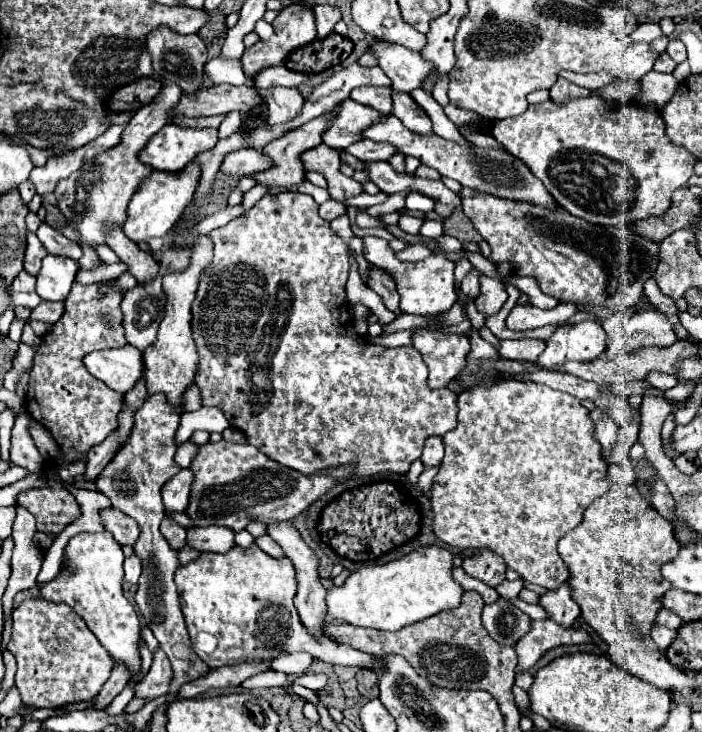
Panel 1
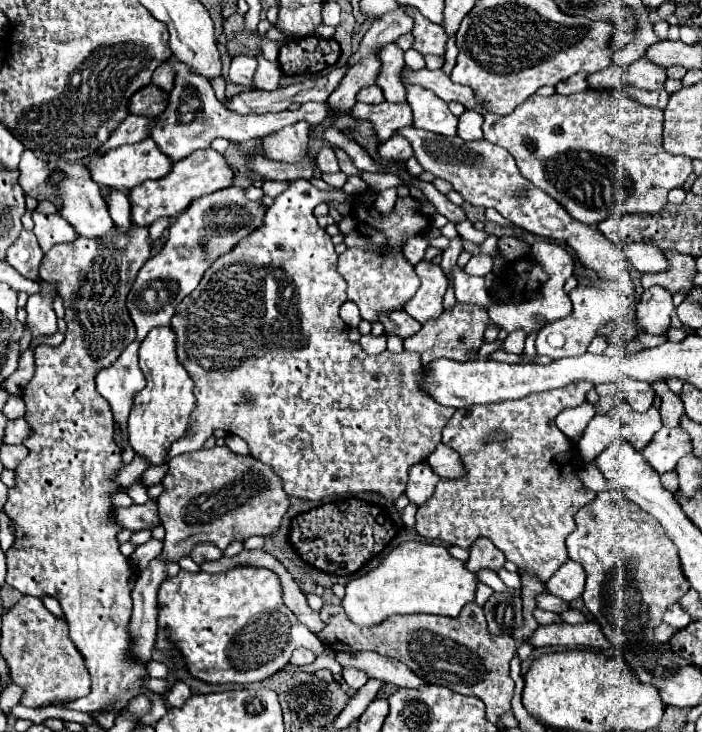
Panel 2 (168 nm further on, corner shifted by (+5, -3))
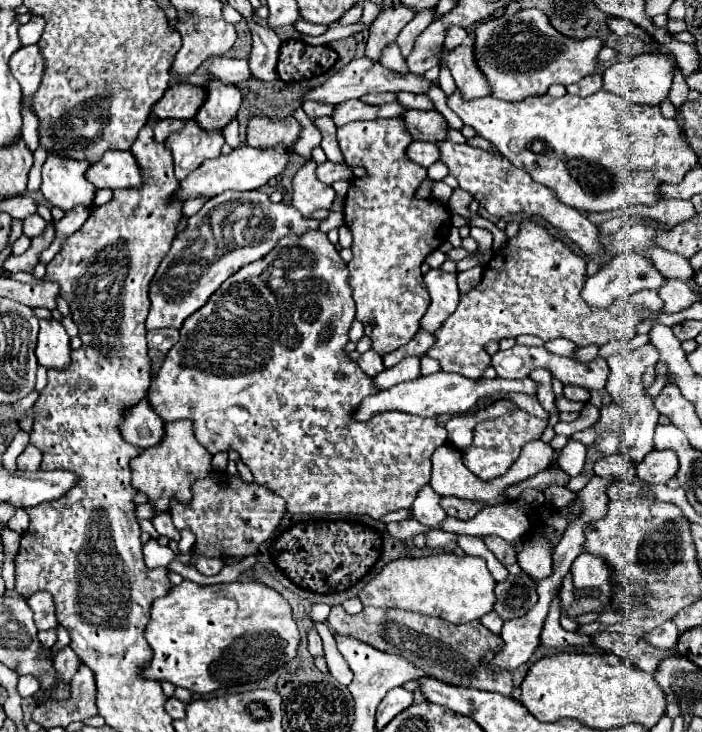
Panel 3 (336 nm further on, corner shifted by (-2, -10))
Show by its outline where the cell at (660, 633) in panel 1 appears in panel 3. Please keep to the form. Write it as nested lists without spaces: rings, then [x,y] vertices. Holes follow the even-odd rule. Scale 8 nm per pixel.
[[[664,622],[662,626],[658,626],[656,630],[650,632],[648,636],[648,642],[656,648],[674,648],[676,642],[678,642],[678,630],[676,630],[676,624],[674,622]]]

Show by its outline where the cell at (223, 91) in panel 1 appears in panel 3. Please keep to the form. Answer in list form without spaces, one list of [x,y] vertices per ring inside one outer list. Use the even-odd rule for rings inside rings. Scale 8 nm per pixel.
[[[362,56],[362,58],[354,58],[348,66],[344,66],[342,70],[338,70],[334,76],[330,76],[322,86],[316,86],[316,88],[310,88],[304,96],[302,96],[302,102],[306,100],[316,100],[316,102],[322,102],[322,104],[342,104],[346,100],[352,100],[352,98],[360,98],[364,94],[378,94],[378,92],[400,92],[400,90],[406,90],[406,92],[414,92],[414,94],[424,94],[424,90],[428,90],[432,82],[428,82],[424,76],[420,74],[396,74],[388,68],[384,68],[382,64],[374,64],[370,58]]]

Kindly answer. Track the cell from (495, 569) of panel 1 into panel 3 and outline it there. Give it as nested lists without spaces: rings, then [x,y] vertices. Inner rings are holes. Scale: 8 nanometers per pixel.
[[[486,536],[484,544],[504,566],[516,564],[516,550],[512,550],[512,546],[508,542],[504,542],[502,538],[498,538],[498,536]]]

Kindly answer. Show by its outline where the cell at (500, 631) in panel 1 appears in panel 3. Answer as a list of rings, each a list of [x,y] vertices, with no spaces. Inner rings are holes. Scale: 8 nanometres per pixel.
[[[528,574],[508,576],[506,582],[496,584],[496,614],[508,622],[514,618],[522,618],[538,600],[536,582],[528,578]]]

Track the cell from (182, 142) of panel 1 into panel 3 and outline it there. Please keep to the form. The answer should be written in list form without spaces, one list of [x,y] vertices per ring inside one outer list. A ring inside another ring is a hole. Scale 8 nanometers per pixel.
[[[108,150],[100,162],[92,164],[86,178],[96,188],[140,188],[144,184],[142,170],[130,150]]]

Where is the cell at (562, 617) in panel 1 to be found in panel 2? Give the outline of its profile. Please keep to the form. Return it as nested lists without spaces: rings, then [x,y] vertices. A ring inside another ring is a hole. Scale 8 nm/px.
[[[567,561],[557,569],[557,575],[553,575],[547,581],[547,591],[555,597],[561,597],[563,601],[571,603],[573,599],[581,597],[585,587],[585,571],[577,561]]]

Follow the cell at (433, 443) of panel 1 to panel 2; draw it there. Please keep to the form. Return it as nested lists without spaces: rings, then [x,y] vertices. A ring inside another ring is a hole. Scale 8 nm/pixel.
[[[421,461],[421,463],[413,465],[411,471],[409,471],[409,481],[407,481],[405,495],[409,497],[409,501],[415,507],[423,507],[431,499],[431,495],[435,491],[435,485],[439,483],[439,477],[429,469],[431,467],[427,467],[427,463]]]

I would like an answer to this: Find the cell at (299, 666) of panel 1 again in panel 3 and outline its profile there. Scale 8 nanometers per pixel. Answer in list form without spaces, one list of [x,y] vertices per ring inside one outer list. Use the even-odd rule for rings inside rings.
[[[312,626],[310,632],[308,632],[308,652],[312,654],[312,658],[324,656],[324,650],[322,650],[322,638],[318,636],[318,632],[316,632],[314,626]]]

